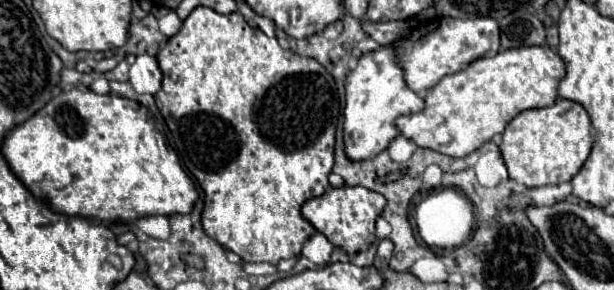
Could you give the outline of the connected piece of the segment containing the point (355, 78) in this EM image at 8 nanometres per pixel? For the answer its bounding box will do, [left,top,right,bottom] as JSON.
[345,44,425,160]

